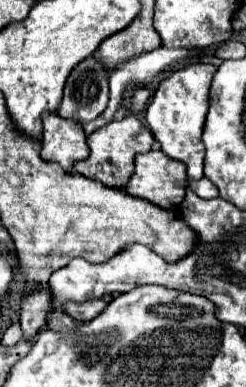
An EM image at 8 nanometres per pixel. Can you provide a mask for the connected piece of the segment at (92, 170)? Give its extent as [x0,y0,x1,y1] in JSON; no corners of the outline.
[74,114,154,188]

